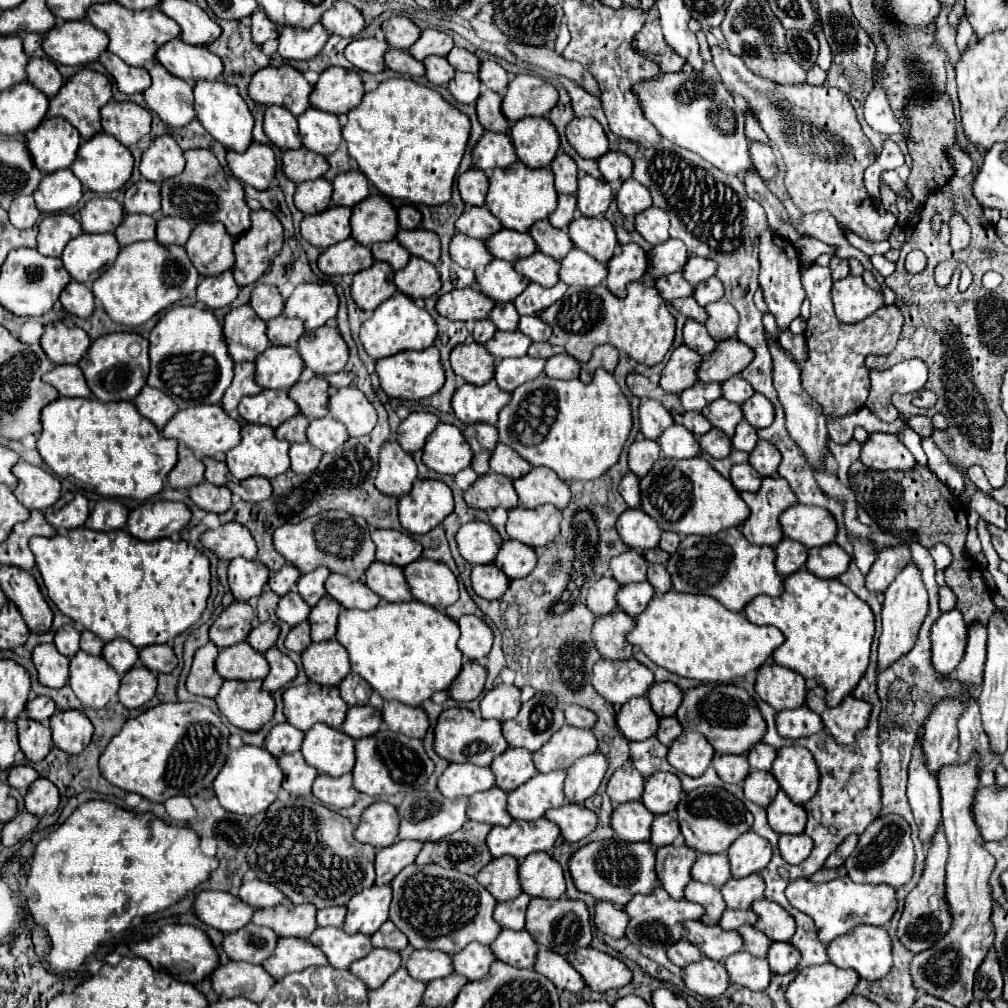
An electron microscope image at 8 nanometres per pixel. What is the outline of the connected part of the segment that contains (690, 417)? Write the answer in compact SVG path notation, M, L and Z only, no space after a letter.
M684 412L680 418L680 424L688 428L694 436L702 436L712 428L712 424L700 412Z

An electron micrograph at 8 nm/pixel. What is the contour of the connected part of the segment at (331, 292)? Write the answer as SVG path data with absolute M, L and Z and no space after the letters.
M300 284L284 304L288 318L300 318L306 330L324 326L338 312L338 294L332 284Z

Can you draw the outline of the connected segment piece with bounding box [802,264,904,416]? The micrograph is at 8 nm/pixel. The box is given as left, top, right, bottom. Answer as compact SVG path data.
M808 266L802 272L802 286L806 290L806 298L810 300L810 318L806 322L806 344L808 344L808 360L802 370L802 386L804 390L822 406L826 416L844 416L860 410L870 392L870 376L864 366L868 354L888 356L898 342L904 318L898 306L890 304L878 310L874 316L856 322L844 324L838 322L830 298L832 278L830 270L822 266Z

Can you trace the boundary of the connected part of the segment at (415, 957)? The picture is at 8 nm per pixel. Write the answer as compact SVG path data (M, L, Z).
M414 950L406 968L412 978L422 982L432 982L454 972L452 958L442 950Z

